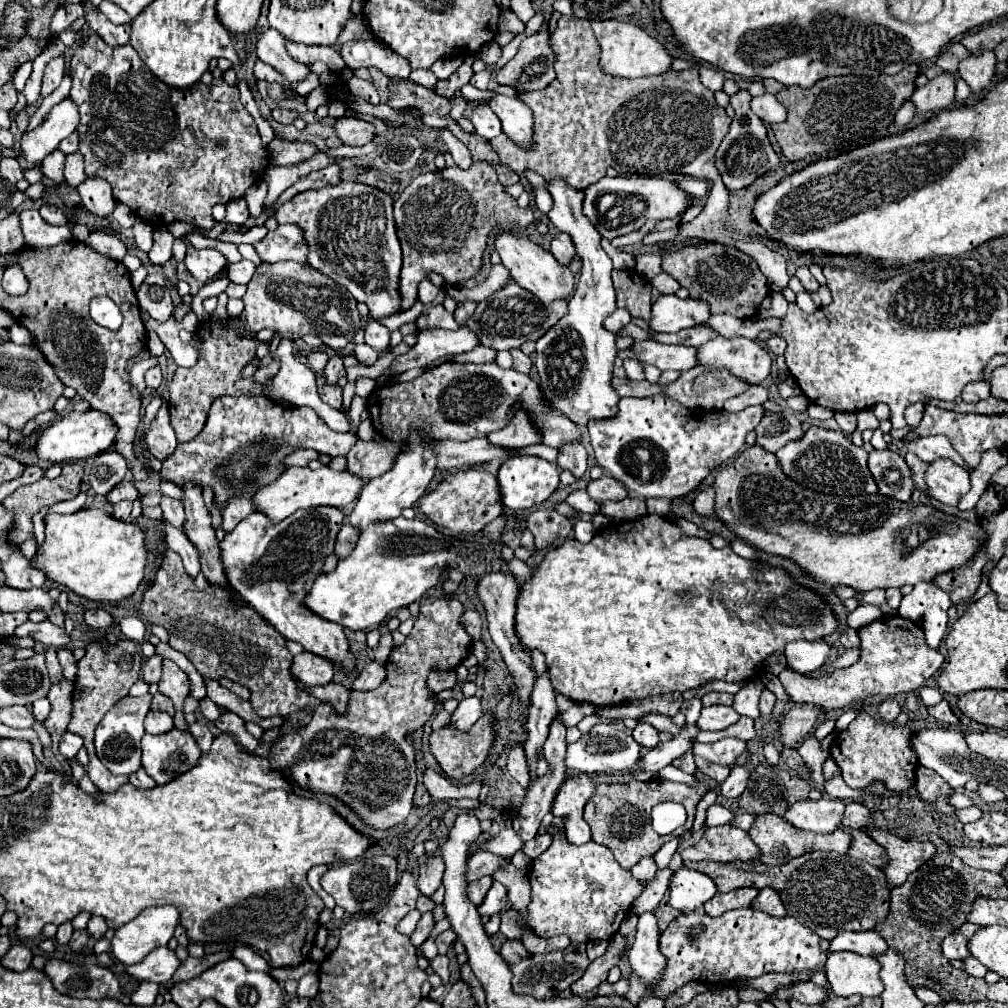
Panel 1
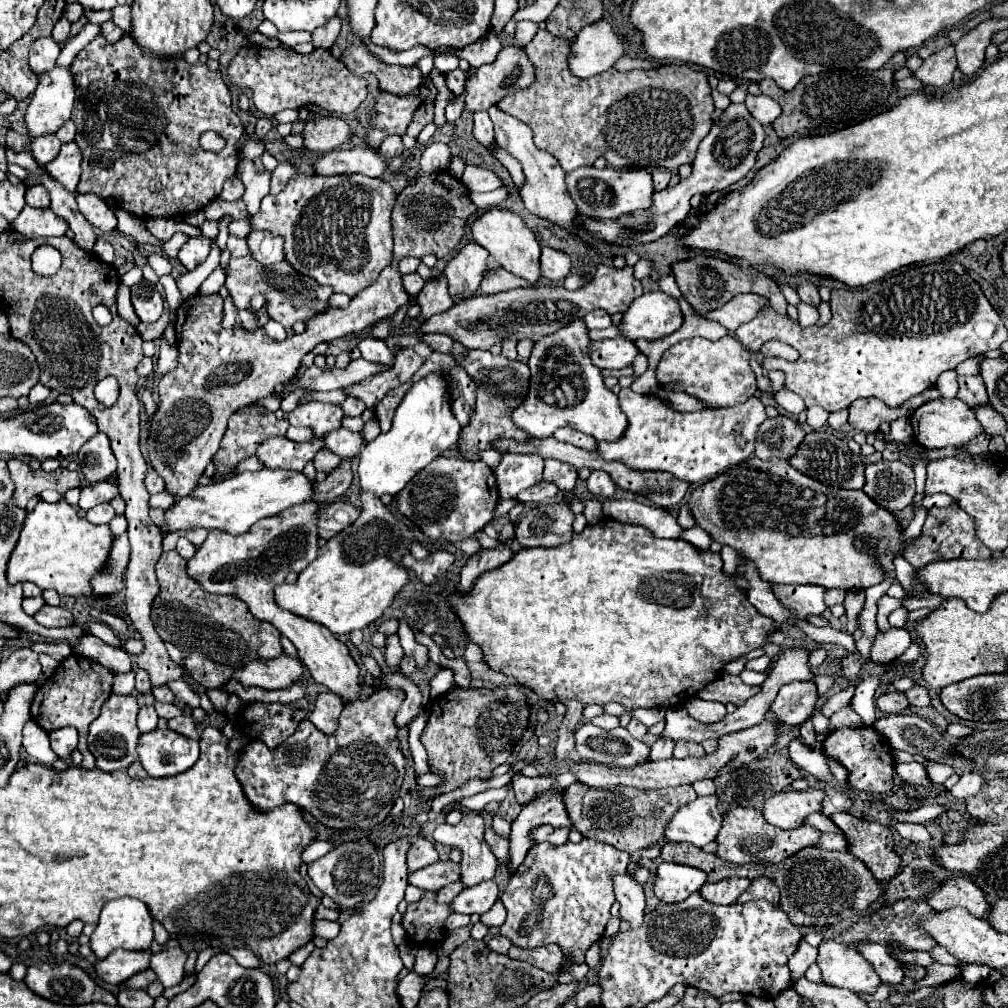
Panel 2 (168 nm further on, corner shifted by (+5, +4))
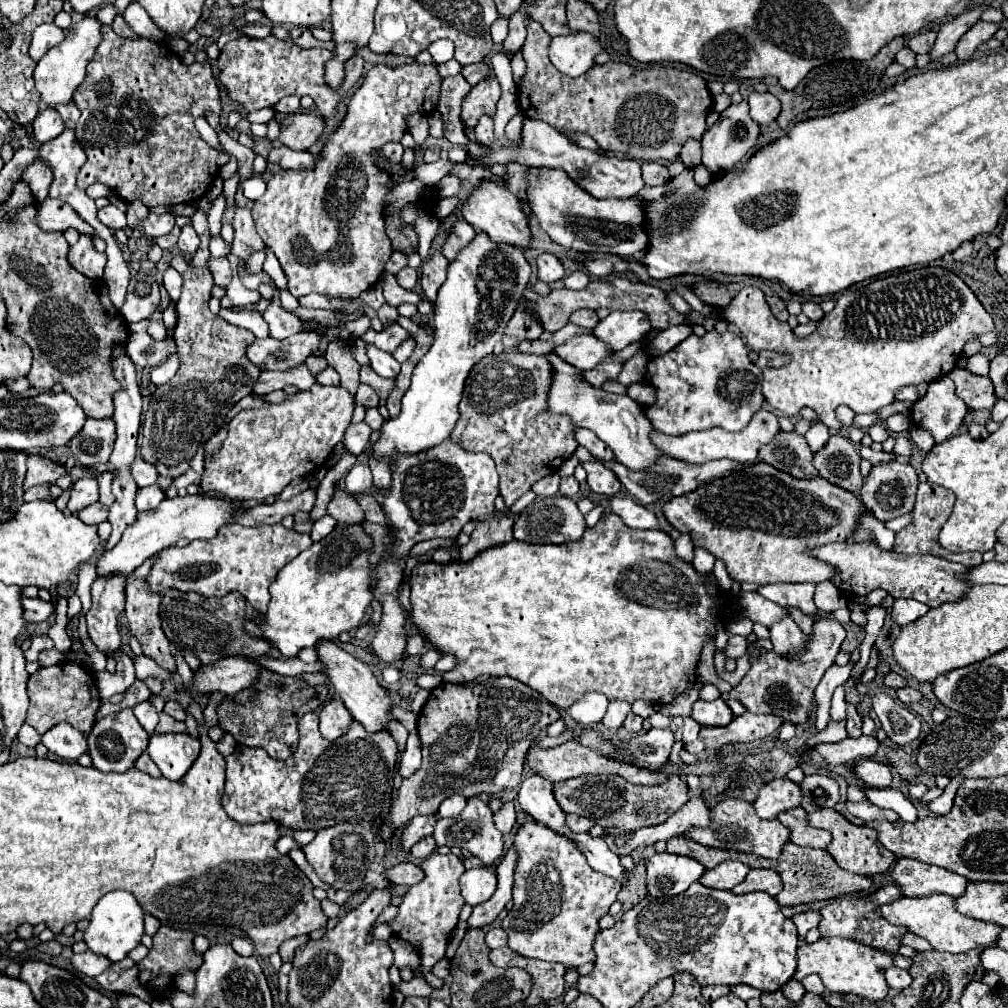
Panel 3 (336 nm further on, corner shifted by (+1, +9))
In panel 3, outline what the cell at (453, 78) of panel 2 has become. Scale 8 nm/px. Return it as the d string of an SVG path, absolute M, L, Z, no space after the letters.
M483 61L483 63L473 63L473 65L469 65L469 67L463 67L461 73L463 73L463 77L467 79L467 83L473 87L473 85L477 85L481 79L489 77L491 69L489 69L489 65Z

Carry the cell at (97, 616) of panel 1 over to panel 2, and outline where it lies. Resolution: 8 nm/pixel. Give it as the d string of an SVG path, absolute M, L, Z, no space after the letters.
M45 604L35 616L33 616L41 626L47 626L47 628L61 628L61 626L73 626L75 622L75 616L61 608L61 606L49 606Z

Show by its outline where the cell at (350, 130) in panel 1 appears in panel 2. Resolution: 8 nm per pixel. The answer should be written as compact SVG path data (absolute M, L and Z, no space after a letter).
M325 116L325 118L309 120L301 134L305 138L307 150L331 152L351 138L351 126L345 118Z

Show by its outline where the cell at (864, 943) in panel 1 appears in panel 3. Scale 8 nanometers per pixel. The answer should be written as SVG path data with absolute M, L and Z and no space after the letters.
M889 967L889 969L885 971L885 979L887 979L887 985L889 985L889 987L899 989L899 991L903 991L905 987L909 987L912 982L909 971L899 969L899 967Z

